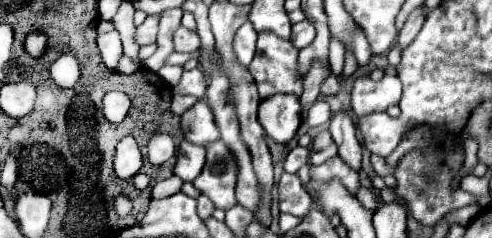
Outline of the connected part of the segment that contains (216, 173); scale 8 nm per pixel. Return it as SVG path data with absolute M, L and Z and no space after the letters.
M221 139L209 143L205 149L207 149L207 161L205 161L205 167L203 167L203 171L199 173L197 181L193 181L193 185L197 185L197 189L199 189L203 195L207 195L207 197L215 203L217 209L225 209L225 211L227 211L227 209L231 209L233 205L237 205L237 201L235 201L237 161L235 161L235 157L231 155L231 151L227 149L227 145L225 145Z

